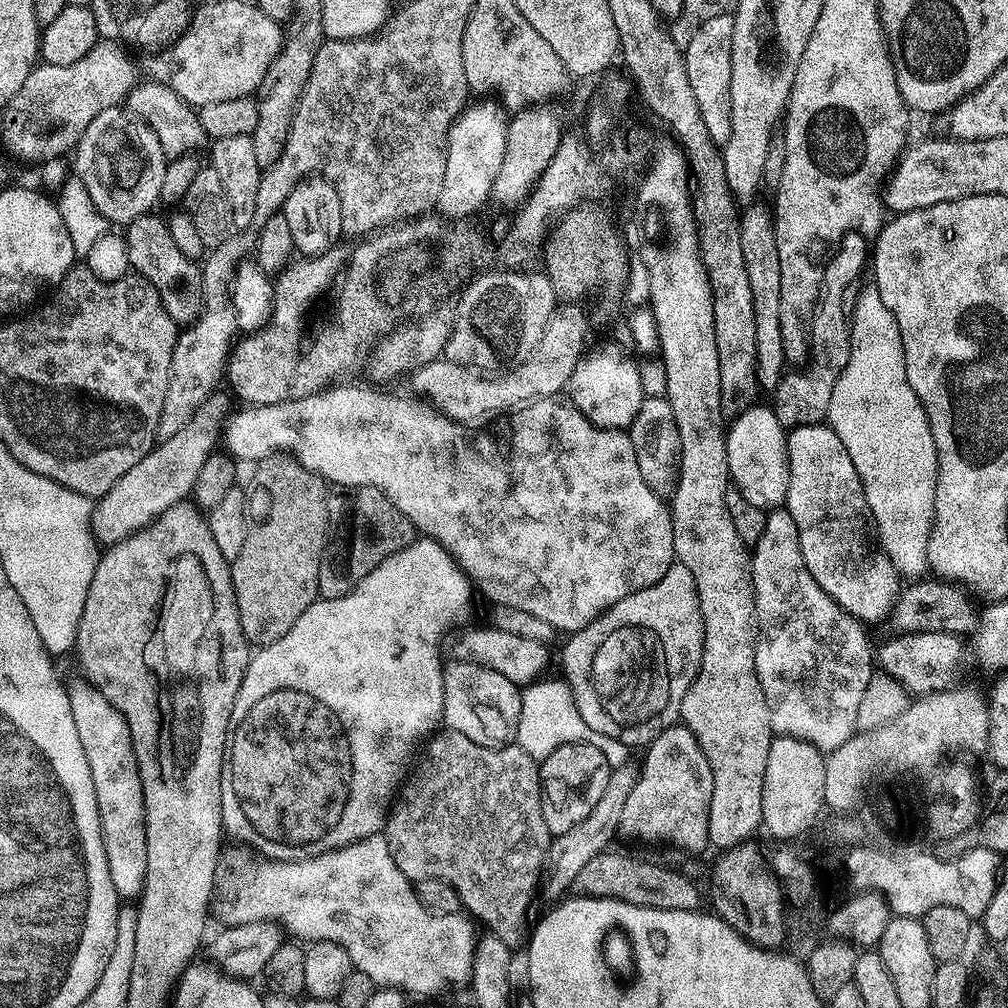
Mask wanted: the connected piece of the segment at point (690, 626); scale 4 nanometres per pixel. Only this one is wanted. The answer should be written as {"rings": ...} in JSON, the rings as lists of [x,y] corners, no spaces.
{"rings":[[[673,562],[670,570],[666,570],[666,574],[662,574],[662,578],[658,578],[658,582],[654,582],[654,586],[645,586],[642,590],[622,598],[622,602],[614,602],[614,606],[610,606],[598,618],[594,618],[594,622],[590,622],[582,630],[571,633],[565,640],[568,641],[565,642],[564,653],[560,656],[560,664],[564,667],[562,679],[570,686],[574,706],[578,708],[578,714],[582,714],[582,722],[586,722],[586,726],[590,726],[590,730],[598,730],[598,734],[606,734],[610,738],[622,742],[629,750],[636,750],[640,747],[643,749],[656,740],[658,734],[662,734],[680,720],[682,698],[686,698],[686,690],[690,690],[694,678],[700,672],[700,663],[704,653],[704,623],[700,613],[694,574],[690,574],[690,570],[686,570],[686,566]]]}

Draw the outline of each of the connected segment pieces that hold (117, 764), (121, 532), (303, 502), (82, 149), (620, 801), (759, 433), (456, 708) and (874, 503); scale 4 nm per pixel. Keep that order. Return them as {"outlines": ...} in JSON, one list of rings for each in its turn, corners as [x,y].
{"outlines":[[[[79,683],[73,688],[71,685],[68,697],[74,714],[74,726],[78,726],[78,738],[82,741],[82,750],[86,750],[86,762],[90,762],[90,774],[94,778],[94,794],[98,798],[98,814],[106,862],[110,866],[110,882],[114,882],[117,896],[136,898],[144,889],[146,832],[142,784],[128,734],[128,724],[120,712],[112,708],[91,684]]],[[[215,402],[202,405],[194,414],[194,418],[190,418],[190,422],[186,422],[186,426],[178,430],[178,434],[163,437],[155,448],[149,450],[146,458],[138,462],[138,466],[126,470],[126,474],[122,474],[122,478],[118,478],[114,486],[110,486],[108,493],[95,501],[92,509],[92,535],[96,540],[104,546],[119,544],[121,540],[129,540],[137,533],[149,529],[165,512],[187,501],[193,495],[193,488],[198,480],[198,474],[202,471],[202,466],[206,464],[208,457],[217,451],[218,439],[221,437],[225,420],[226,411],[224,412],[222,405]]],[[[288,454],[269,458],[257,468],[260,469],[252,480],[252,493],[246,496],[246,544],[231,565],[242,634],[249,645],[265,646],[278,642],[318,599],[320,563],[330,539],[330,492],[325,481]]],[[[121,105],[111,107],[110,110],[102,110],[101,114],[90,122],[75,146],[72,158],[74,158],[73,173],[84,184],[97,212],[110,224],[127,226],[147,215],[152,210],[151,207],[161,199],[168,157],[150,126]]],[[[632,766],[609,771],[606,790],[602,790],[598,806],[594,806],[594,810],[590,810],[590,814],[586,814],[586,818],[582,818],[578,826],[570,826],[570,830],[551,837],[546,861],[546,879],[542,888],[543,891],[548,891],[552,902],[559,901],[565,895],[563,892],[575,885],[578,874],[582,874],[586,862],[590,862],[590,858],[594,858],[599,852],[605,851],[610,845],[608,843],[615,838],[616,832],[621,831],[622,809],[626,807],[626,798],[630,798],[630,790],[634,790],[637,775],[637,769]]],[[[755,404],[737,413],[729,425],[727,466],[733,485],[753,506],[771,510],[784,504],[789,490],[788,444],[786,430],[771,407]]],[[[458,662],[444,673],[444,719],[451,731],[466,734],[470,742],[487,748],[505,748],[513,743],[520,717],[521,689],[498,670],[483,668],[471,662]]],[[[872,282],[865,283],[857,296],[852,318],[850,358],[830,397],[827,423],[834,434],[842,438],[842,446],[846,446],[850,453],[854,470],[858,470],[858,478],[862,478],[880,547],[890,562],[894,562],[901,577],[923,577],[929,571],[928,543],[932,522],[936,518],[936,447],[932,444],[926,410],[906,378],[906,358],[902,350],[902,334],[898,334],[898,322],[894,322],[894,314],[890,314],[886,302],[882,302],[882,294],[878,294]]]]}

